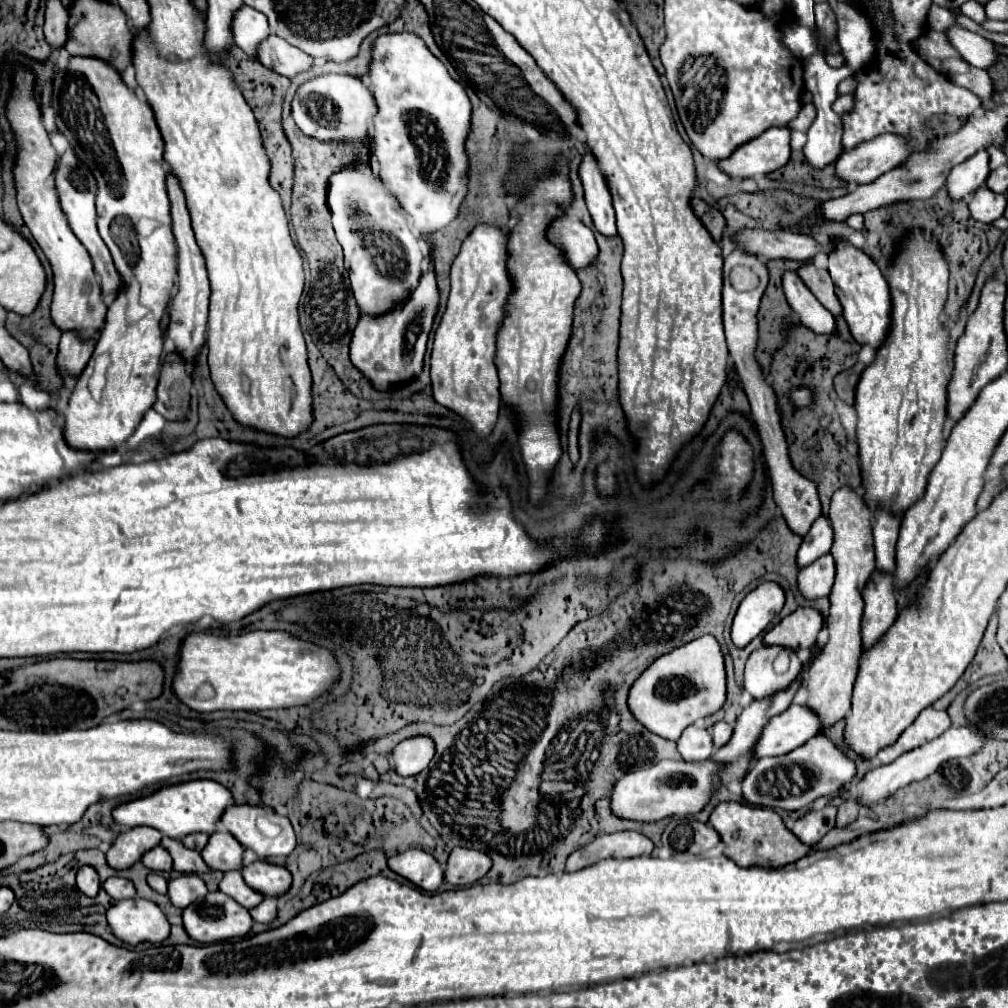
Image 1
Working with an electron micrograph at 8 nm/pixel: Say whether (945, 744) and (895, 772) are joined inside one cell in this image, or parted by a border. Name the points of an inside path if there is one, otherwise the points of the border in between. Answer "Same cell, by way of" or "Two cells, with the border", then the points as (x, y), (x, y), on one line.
Same cell, by way of (922, 763)

